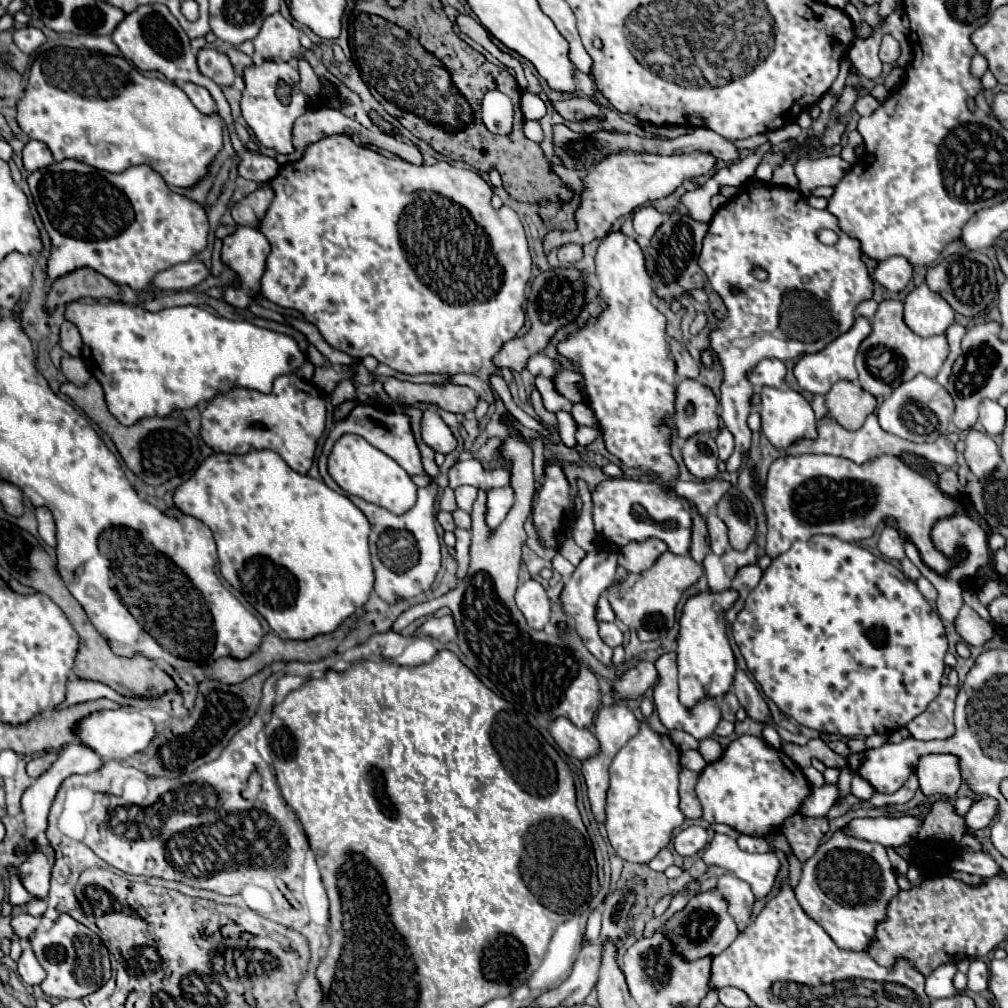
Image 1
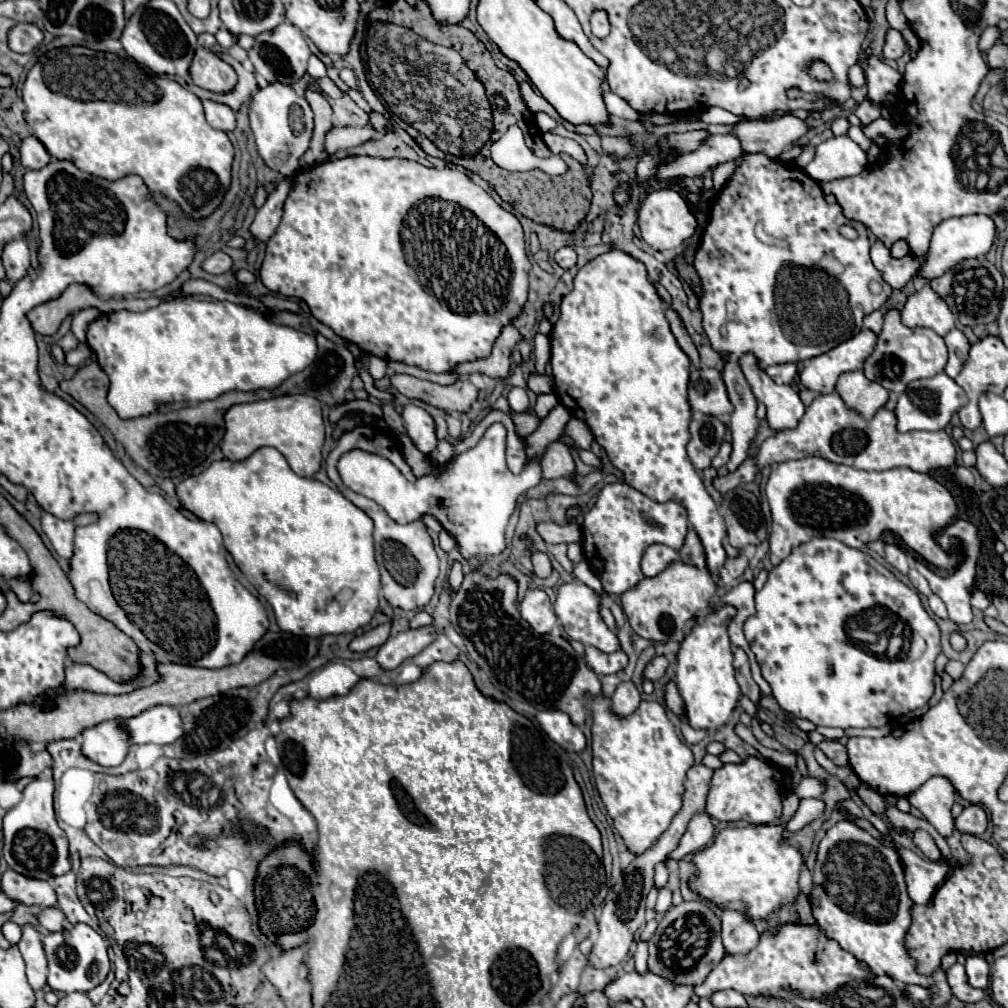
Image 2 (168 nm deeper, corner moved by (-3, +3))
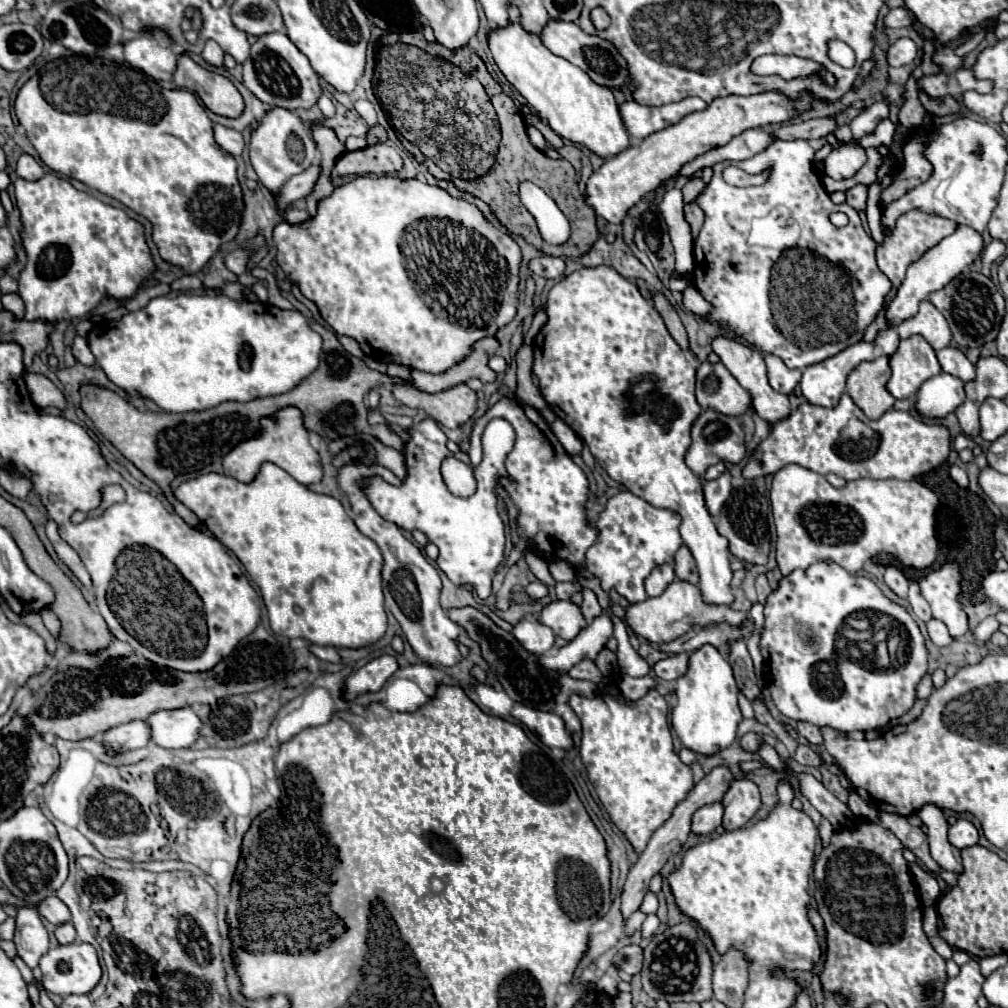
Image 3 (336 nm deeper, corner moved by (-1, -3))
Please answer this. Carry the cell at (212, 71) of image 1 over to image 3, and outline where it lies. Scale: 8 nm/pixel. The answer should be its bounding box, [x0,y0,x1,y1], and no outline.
[174,55,244,117]

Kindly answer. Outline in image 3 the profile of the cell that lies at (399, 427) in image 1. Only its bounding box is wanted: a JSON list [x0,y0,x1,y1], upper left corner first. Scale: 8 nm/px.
[338,461,462,667]

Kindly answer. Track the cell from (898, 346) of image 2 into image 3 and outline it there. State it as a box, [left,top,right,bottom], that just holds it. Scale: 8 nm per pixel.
[886,335,940,399]

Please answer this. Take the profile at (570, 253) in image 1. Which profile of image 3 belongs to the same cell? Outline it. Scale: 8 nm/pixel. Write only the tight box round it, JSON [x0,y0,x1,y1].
[528,257,564,279]

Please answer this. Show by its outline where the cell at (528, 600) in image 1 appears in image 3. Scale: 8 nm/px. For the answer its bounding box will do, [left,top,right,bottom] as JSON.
[512,617,554,655]

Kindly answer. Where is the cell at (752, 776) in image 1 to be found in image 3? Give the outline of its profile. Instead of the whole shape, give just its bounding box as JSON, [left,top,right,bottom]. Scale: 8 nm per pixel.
[724,779,760,829]

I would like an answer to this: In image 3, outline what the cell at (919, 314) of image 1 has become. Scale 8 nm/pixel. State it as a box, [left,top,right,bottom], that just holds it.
[898,301,952,351]

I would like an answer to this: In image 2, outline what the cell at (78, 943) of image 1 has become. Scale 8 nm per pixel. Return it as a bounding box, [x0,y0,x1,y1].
[42,923,110,993]

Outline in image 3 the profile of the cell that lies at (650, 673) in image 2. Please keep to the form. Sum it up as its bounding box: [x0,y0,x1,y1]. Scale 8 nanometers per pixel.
[654,653,688,681]

